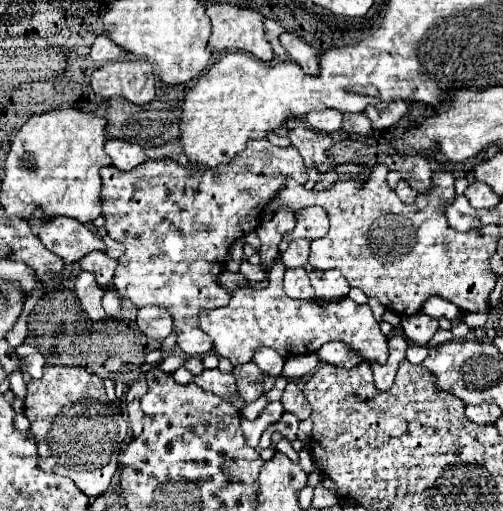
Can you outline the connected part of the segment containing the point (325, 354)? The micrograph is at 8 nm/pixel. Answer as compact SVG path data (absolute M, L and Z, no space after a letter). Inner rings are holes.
M342 342L324 344L316 354L324 364L334 364L340 368L354 368L362 362L362 358L354 356L354 352L350 352L350 348L346 348L346 344Z

